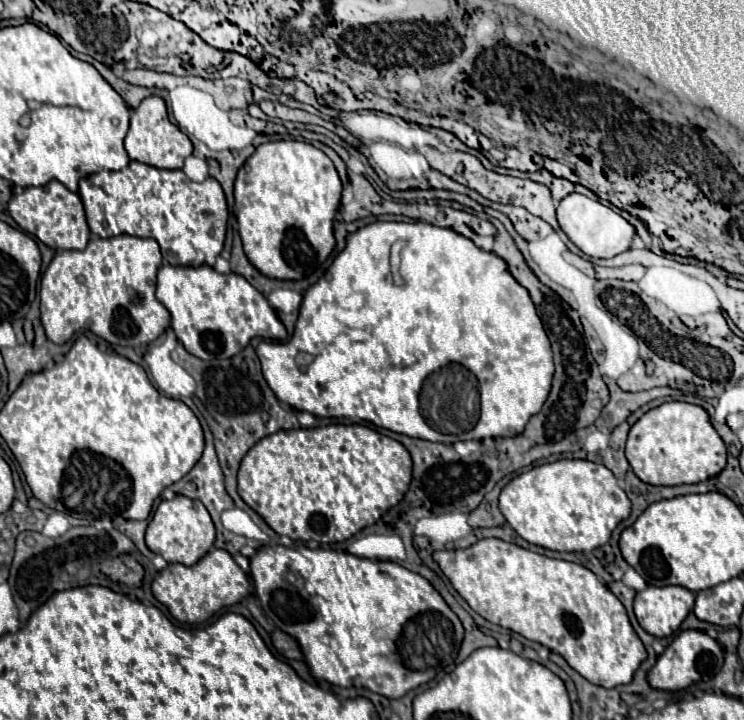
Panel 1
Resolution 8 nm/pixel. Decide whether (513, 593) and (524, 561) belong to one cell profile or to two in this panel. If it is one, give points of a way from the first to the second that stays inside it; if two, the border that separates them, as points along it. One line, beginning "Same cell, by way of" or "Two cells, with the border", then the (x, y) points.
Same cell, by way of (527, 582)

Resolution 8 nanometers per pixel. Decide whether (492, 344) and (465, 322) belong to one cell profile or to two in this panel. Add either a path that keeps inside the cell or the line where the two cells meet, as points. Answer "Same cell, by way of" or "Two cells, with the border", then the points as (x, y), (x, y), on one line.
Same cell, by way of (491, 345)

